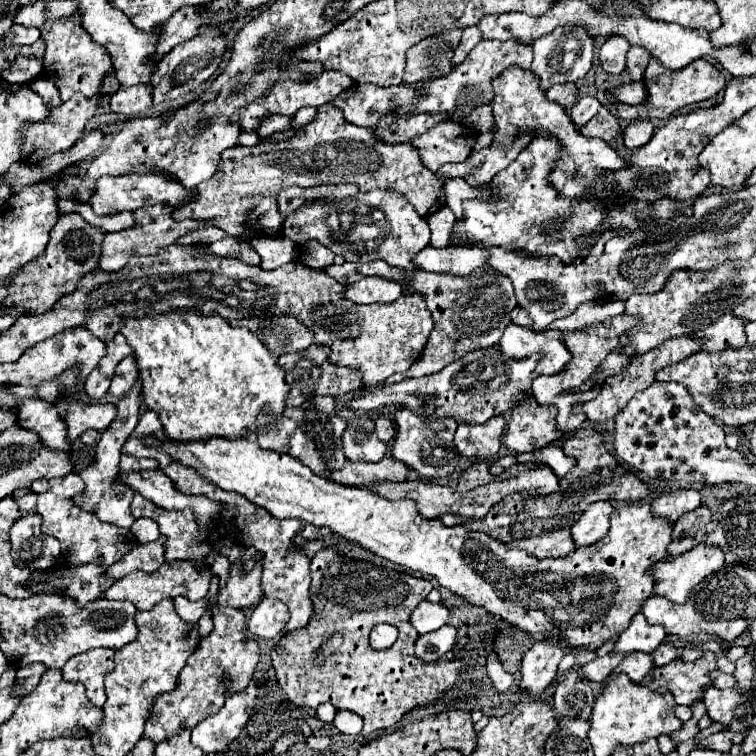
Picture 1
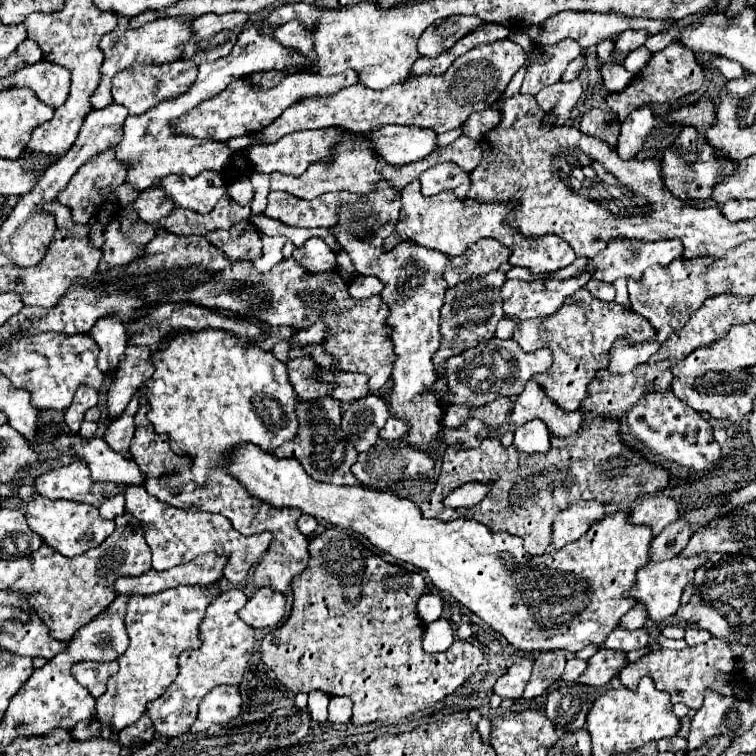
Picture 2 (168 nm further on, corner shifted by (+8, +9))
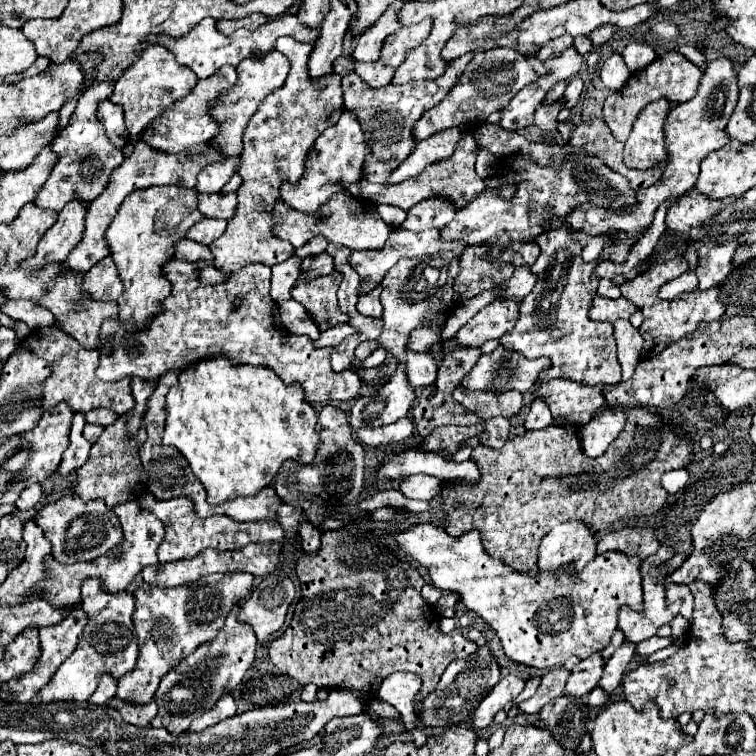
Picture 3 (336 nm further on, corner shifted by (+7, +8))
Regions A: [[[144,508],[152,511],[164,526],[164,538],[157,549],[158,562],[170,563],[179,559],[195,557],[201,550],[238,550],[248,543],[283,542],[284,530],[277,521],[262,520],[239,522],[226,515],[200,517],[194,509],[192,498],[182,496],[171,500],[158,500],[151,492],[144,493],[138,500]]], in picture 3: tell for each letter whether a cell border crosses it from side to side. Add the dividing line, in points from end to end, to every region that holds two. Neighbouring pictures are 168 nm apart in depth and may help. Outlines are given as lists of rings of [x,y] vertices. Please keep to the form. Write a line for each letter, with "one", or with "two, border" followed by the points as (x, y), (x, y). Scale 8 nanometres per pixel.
A: one

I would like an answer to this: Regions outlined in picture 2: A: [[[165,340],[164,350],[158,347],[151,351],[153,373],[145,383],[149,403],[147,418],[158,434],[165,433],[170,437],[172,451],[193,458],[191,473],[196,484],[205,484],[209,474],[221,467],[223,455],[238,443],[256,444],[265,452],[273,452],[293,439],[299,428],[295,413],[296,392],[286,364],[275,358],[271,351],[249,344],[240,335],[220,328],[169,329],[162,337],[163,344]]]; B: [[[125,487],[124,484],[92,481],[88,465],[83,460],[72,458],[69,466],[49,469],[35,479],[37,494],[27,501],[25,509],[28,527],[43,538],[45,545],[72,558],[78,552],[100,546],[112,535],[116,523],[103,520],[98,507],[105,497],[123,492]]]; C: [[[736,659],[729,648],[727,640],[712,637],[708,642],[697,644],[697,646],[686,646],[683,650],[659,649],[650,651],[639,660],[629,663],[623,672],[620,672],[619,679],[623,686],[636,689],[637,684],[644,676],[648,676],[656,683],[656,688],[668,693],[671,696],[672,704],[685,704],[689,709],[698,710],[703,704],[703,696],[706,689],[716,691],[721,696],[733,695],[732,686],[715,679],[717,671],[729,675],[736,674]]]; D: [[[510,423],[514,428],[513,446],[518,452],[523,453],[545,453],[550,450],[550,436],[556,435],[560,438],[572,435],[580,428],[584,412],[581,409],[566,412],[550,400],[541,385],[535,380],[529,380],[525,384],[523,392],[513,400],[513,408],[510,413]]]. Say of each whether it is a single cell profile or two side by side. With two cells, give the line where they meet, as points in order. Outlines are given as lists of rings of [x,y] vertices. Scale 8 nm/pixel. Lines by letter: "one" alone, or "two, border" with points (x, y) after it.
A: one
B: two, border (37, 493), (50, 498), (84, 501), (97, 507)
C: one
D: two, border (514, 428), (526, 421), (537, 418), (551, 434)

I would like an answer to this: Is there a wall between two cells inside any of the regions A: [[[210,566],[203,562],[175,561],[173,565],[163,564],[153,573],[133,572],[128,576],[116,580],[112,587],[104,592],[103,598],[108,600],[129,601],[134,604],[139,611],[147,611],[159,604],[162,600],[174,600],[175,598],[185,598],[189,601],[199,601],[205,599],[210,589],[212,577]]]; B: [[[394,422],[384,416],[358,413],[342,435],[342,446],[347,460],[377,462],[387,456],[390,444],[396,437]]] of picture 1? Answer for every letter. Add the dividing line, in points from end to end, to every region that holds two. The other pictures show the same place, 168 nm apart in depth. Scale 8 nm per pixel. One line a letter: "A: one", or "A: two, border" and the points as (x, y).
A: one
B: two, border (375, 417), (375, 434), (389, 445)

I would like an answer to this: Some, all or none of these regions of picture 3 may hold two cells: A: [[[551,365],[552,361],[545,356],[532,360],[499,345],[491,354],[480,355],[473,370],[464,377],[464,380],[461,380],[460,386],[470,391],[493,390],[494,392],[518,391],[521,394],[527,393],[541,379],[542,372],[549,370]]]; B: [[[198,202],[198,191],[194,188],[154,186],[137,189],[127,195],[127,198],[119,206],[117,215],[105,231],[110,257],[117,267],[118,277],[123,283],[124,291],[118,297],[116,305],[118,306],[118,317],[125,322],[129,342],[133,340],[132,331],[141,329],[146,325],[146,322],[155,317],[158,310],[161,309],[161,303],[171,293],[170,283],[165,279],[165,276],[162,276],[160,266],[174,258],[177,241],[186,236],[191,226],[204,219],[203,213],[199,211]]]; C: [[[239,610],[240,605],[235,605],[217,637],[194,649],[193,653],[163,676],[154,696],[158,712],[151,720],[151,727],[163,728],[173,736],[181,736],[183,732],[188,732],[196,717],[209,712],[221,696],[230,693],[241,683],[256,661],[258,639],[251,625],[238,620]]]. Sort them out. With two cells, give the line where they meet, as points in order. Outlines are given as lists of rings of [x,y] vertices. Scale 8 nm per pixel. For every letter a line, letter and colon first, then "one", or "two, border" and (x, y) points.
A: one
B: one
C: one

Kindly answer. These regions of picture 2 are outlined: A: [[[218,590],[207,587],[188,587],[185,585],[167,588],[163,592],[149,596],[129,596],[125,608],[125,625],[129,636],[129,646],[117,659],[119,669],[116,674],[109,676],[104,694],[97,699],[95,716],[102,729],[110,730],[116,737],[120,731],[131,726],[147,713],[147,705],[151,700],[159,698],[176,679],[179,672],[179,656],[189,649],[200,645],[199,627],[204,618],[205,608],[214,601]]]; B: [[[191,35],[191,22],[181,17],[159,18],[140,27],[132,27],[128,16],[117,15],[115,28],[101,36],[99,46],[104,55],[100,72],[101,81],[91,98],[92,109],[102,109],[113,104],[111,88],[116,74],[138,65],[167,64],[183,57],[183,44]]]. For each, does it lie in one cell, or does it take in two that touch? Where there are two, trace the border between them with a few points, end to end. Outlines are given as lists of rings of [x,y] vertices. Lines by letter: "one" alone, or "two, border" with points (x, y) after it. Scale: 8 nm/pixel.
A: one
B: one

